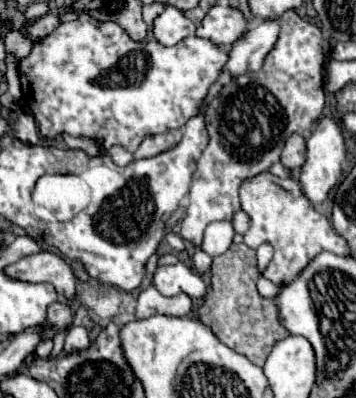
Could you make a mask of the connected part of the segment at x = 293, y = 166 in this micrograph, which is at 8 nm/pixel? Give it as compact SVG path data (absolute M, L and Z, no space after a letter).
M290 135L284 143L284 151L280 155L280 163L288 169L288 171L296 171L300 169L300 165L304 165L304 137L302 135Z

